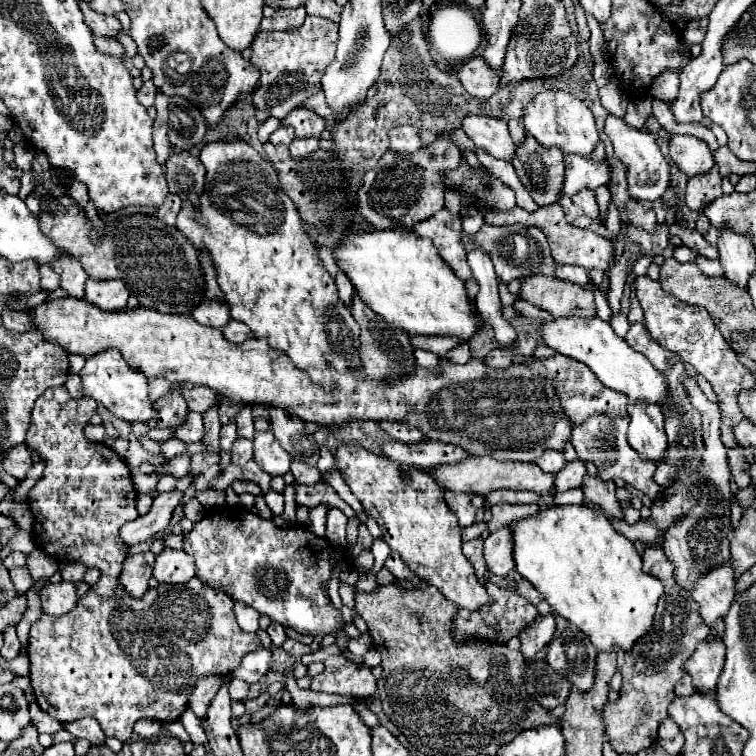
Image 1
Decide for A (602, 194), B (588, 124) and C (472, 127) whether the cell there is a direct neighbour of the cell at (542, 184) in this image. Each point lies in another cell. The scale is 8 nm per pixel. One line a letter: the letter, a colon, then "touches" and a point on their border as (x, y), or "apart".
A: apart
B: touches (545, 146)
C: touches (513, 153)

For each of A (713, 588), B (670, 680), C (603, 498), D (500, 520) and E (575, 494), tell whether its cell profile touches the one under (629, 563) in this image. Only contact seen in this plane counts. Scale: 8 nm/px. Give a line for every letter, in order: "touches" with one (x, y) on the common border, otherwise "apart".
A: apart
B: touches (656, 603)
C: touches (598, 508)
D: touches (523, 517)
E: touches (568, 503)

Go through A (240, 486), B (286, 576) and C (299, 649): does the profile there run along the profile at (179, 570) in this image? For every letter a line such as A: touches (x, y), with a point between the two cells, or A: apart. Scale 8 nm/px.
A: apart
B: touches (193, 559)
C: apart

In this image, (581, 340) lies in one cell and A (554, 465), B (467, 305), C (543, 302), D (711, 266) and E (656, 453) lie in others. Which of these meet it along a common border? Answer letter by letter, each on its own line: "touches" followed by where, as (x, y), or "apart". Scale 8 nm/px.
A: apart
B: apart
C: touches (575, 315)
D: apart
E: touches (646, 402)

